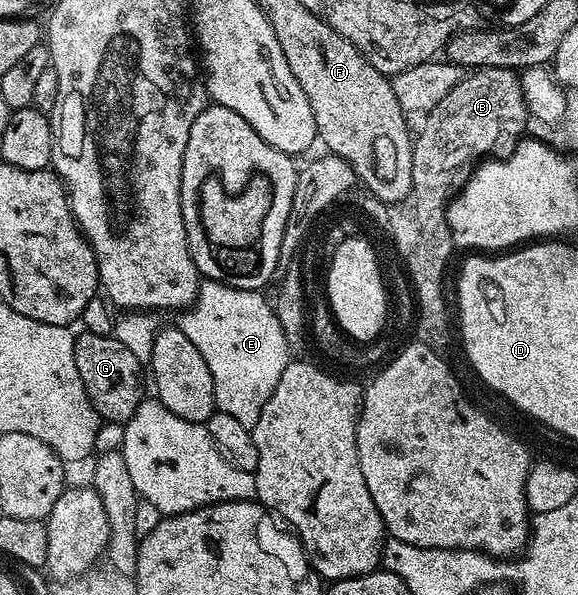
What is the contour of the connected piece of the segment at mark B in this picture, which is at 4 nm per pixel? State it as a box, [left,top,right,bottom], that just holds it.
[411,68,527,226]

